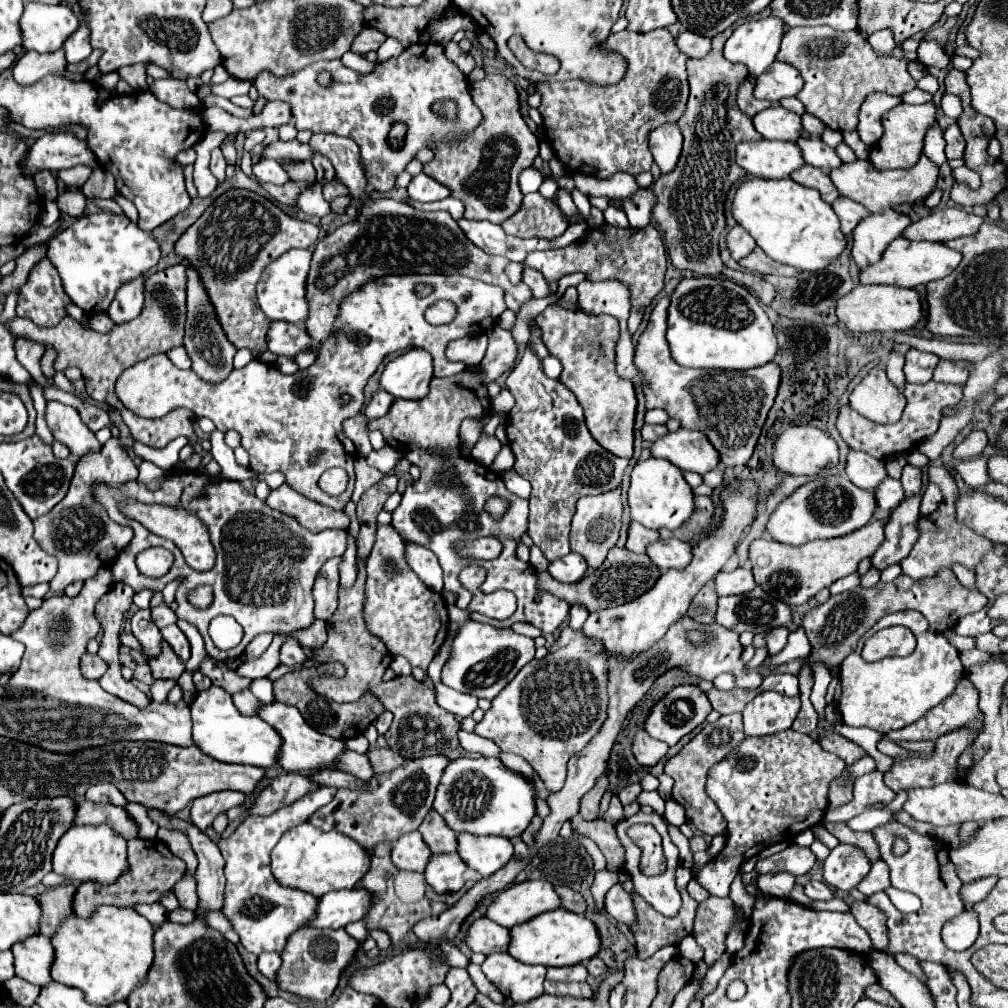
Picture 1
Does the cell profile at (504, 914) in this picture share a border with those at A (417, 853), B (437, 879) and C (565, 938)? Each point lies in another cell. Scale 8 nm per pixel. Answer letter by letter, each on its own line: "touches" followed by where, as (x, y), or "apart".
A: apart
B: apart
C: touches (533, 917)

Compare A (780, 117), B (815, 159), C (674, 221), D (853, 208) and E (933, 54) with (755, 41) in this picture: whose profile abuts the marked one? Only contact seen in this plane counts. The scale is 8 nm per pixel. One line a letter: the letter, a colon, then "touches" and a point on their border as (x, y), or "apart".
A: apart
B: apart
C: touches (739, 63)
D: apart
E: apart

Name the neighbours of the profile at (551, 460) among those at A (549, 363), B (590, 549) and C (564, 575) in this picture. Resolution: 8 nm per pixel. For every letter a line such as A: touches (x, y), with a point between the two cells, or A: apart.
A: touches (544, 372)
B: touches (575, 511)
C: touches (560, 557)

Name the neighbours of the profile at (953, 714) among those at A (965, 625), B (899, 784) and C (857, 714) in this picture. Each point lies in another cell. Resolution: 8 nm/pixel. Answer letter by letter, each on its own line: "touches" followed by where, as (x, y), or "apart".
A: apart
B: touches (958, 729)
C: touches (932, 707)

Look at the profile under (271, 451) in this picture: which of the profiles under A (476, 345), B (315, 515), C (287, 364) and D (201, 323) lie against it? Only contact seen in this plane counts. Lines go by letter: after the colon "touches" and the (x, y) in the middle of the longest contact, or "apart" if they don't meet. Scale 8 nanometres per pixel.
A: touches (457, 338)
B: touches (311, 499)
C: touches (285, 373)
D: touches (209, 380)

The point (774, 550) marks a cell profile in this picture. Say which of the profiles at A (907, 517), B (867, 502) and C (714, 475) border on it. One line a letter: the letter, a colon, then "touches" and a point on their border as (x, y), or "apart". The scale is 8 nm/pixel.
A: touches (883, 540)
B: touches (817, 538)
C: apart

